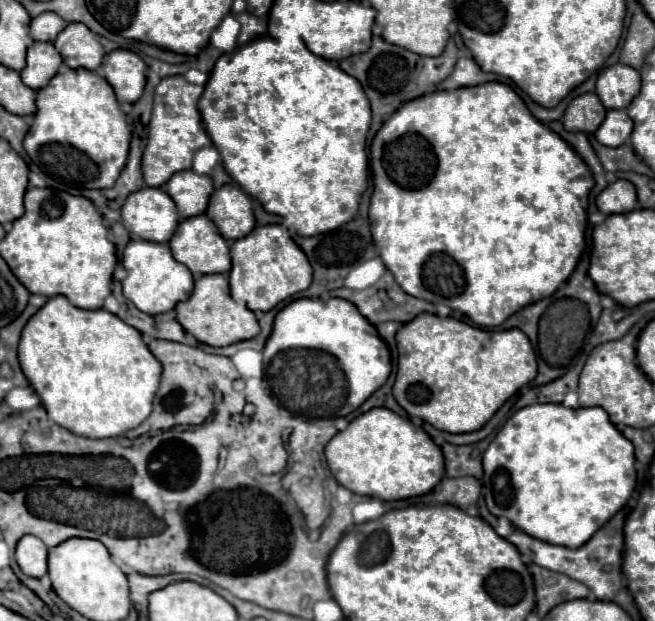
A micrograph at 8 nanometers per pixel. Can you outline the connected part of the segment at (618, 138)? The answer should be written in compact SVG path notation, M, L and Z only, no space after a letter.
M607 110L603 124L595 130L595 138L603 146L617 148L629 140L631 130L633 130L633 120L627 116L625 110Z

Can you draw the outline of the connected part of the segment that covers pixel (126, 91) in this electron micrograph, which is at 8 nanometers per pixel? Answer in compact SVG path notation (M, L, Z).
M113 50L103 58L101 68L97 70L115 90L117 100L123 102L137 102L145 88L145 62L129 50Z

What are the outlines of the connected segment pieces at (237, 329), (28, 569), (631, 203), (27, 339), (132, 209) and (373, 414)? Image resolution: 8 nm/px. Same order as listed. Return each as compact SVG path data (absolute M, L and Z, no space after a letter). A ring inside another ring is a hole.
M225 274L203 275L195 282L195 290L189 300L179 302L175 308L177 322L193 334L199 342L209 346L229 346L241 340L249 340L259 334L257 318L243 304L237 304L229 298L229 282Z
M23 536L17 542L17 564L23 574L41 578L47 574L47 552L49 548L37 536Z
M617 180L609 184L595 200L597 208L603 214L623 214L631 212L637 206L637 192L629 180Z
M53 296L37 314L31 316L23 328L19 344L19 364L25 378L41 398L49 418L69 432L85 438L119 438L149 418L163 366L151 354L141 334L115 314L103 308L75 308L65 296Z
M145 186L129 194L121 208L121 220L131 234L143 240L169 242L177 228L179 214L165 190Z
M373 408L357 416L345 430L335 434L325 448L329 470L335 480L355 494L379 500L405 500L423 496L443 478L445 460L431 436L389 408Z

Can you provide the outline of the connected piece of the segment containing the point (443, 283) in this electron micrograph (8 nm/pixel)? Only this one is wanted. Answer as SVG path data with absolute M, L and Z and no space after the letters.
M487 82L471 88L457 88L451 92L437 90L433 94L419 96L399 110L381 126L371 144L371 170L373 182L377 180L377 190L373 188L371 206L369 206L369 222L375 248L385 262L387 270L395 276L397 284L411 296L423 298L433 304L445 304L453 310L463 312L479 326L491 328L503 324L511 314L533 304L541 298L551 296L561 282L565 282L575 270L577 260L585 248L585 226L587 226L587 198L593 188L593 176L581 156L551 128L541 124L523 100L513 92L511 86L501 82Z

